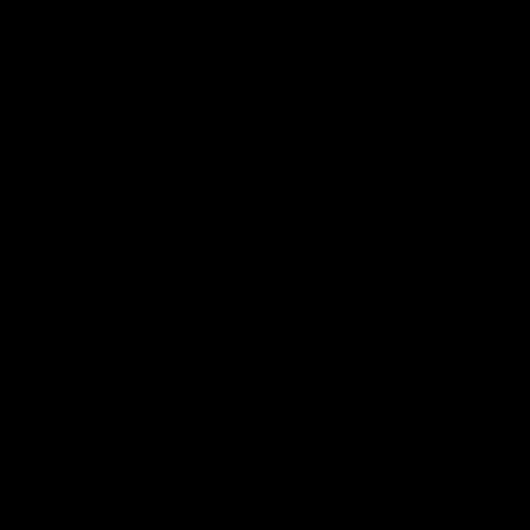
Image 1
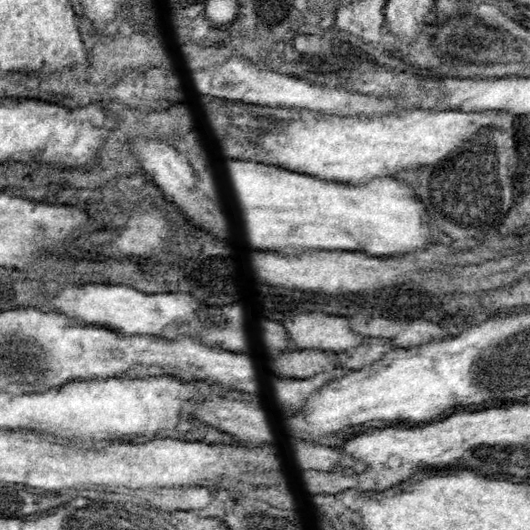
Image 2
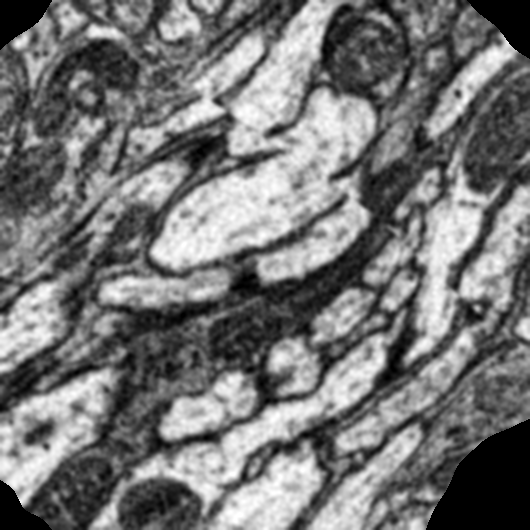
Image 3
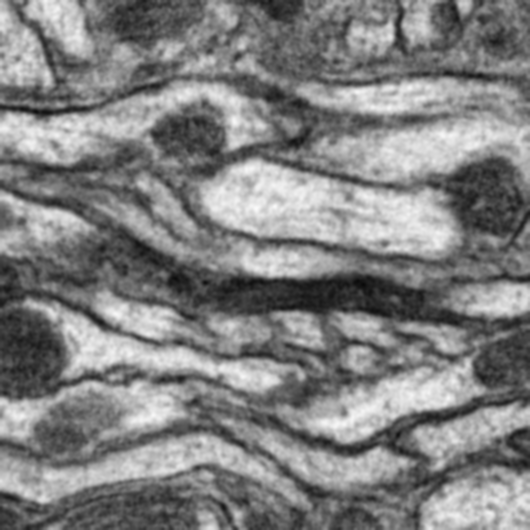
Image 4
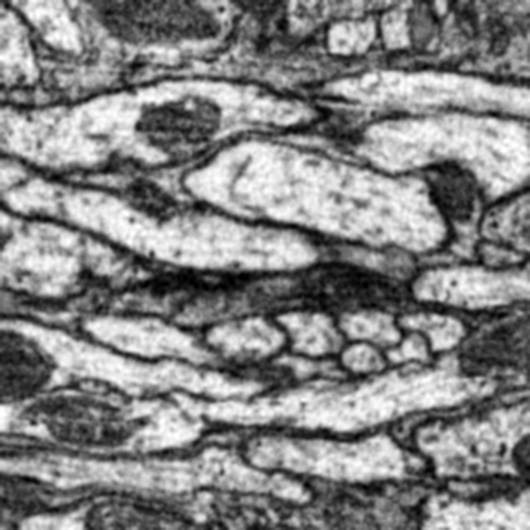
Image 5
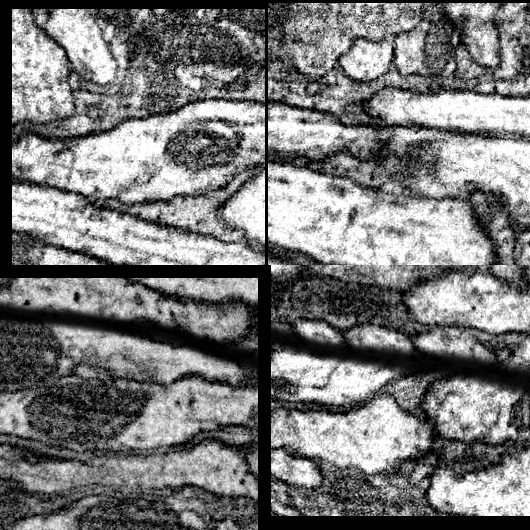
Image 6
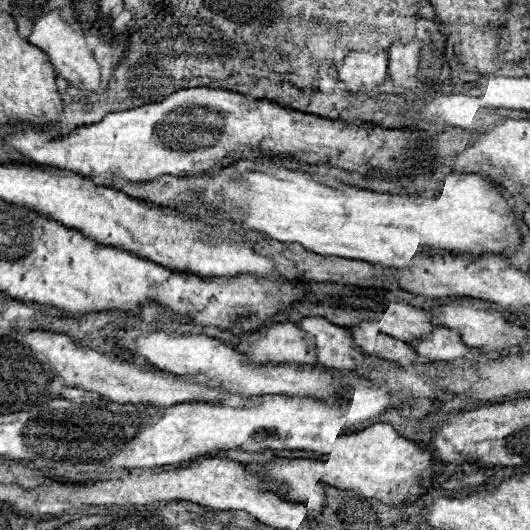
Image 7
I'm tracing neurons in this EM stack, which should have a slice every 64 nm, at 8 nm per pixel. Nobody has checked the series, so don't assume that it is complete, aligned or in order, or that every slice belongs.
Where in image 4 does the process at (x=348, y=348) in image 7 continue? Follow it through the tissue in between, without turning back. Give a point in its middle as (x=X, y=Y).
(x=306, y=330)

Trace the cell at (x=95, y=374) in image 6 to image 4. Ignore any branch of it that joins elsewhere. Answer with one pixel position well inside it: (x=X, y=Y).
(x=122, y=376)

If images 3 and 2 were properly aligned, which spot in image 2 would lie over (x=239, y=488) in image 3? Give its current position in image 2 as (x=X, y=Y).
(x=104, y=383)

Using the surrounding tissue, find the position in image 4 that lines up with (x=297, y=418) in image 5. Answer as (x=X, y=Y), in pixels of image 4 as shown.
(x=293, y=421)

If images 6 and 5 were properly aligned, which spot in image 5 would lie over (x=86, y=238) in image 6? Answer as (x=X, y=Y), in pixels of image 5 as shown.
(x=56, y=208)

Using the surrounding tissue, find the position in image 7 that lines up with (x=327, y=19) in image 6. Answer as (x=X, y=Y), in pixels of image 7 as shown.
(x=321, y=24)

